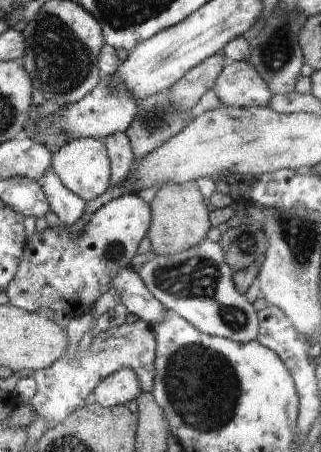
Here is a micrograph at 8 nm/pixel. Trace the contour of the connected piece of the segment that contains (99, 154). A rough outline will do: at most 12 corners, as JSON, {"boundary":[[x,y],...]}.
{"boundary":[[103,140],[65,142],[52,171],[84,201],[111,186]]}

